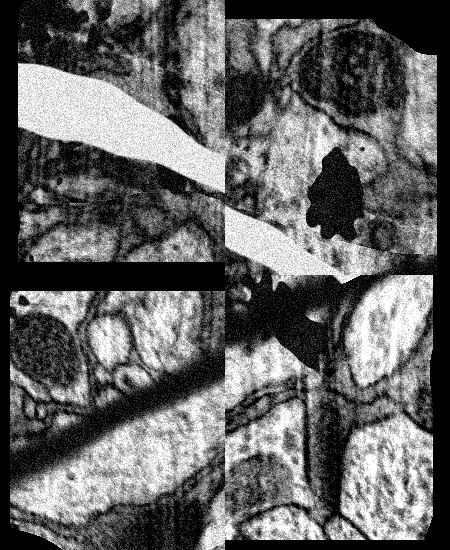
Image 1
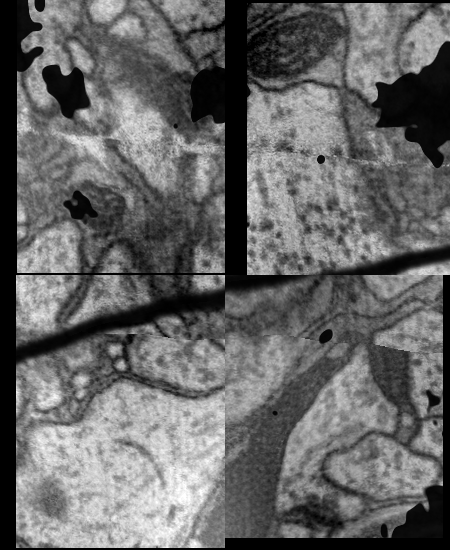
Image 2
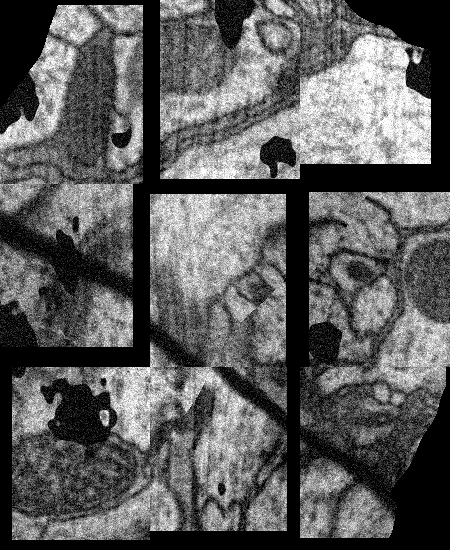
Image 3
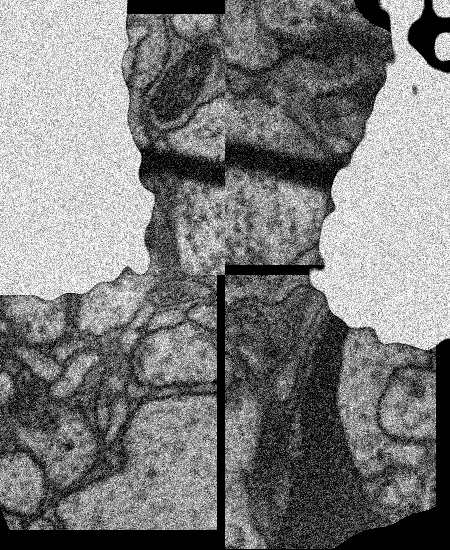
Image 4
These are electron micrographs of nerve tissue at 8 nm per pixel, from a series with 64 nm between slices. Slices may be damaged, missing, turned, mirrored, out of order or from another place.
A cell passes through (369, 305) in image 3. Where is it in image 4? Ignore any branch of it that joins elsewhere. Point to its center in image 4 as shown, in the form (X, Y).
(127, 341)

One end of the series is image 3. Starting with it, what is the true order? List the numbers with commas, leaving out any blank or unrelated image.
3, 1, 2, 4

